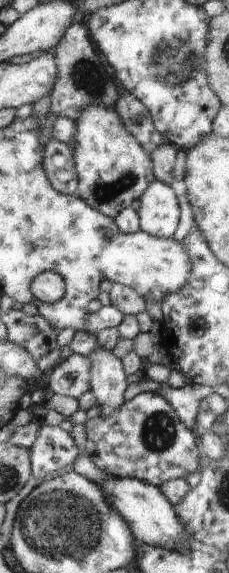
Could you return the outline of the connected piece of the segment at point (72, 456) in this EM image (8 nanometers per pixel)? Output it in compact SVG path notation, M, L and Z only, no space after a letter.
M48 425L41 427L38 438L30 449L33 476L38 477L40 481L76 463L78 453L82 453L72 433L62 427Z

